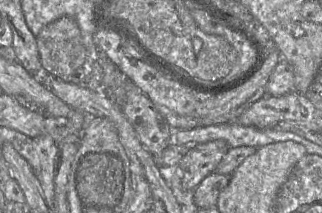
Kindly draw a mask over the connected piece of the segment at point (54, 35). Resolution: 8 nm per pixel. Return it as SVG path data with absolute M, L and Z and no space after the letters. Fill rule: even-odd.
M63 16L45 27L36 36L43 70L64 81L84 65L87 50L76 20Z

